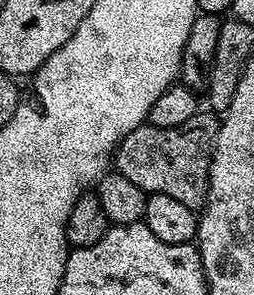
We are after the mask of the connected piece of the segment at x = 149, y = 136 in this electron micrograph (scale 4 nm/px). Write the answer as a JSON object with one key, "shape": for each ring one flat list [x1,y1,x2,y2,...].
{"shape":[[199,112,192,120,180,124,176,128,160,128,143,124,137,126,128,136,124,136,118,144,112,159,113,169,124,180,132,180,136,188,147,194,163,194,180,200,180,204,188,204,196,212,206,205,206,188,210,180,210,160,212,157,211,143,218,137,219,119,210,112]]}

